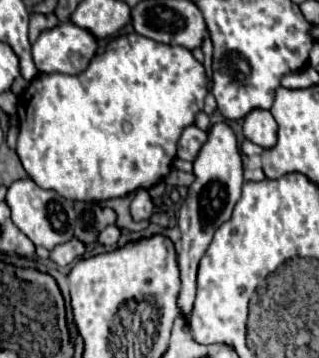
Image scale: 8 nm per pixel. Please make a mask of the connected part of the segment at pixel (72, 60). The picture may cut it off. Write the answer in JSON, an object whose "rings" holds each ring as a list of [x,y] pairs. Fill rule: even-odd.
{"rings":[[[69,21],[39,35],[33,43],[33,61],[39,73],[77,75],[87,69],[95,51],[97,39]]]}

